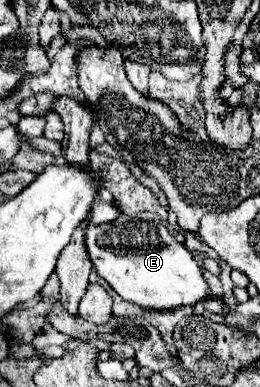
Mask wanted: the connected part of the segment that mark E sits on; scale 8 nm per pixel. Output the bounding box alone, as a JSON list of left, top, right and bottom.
[87,211,211,311]

